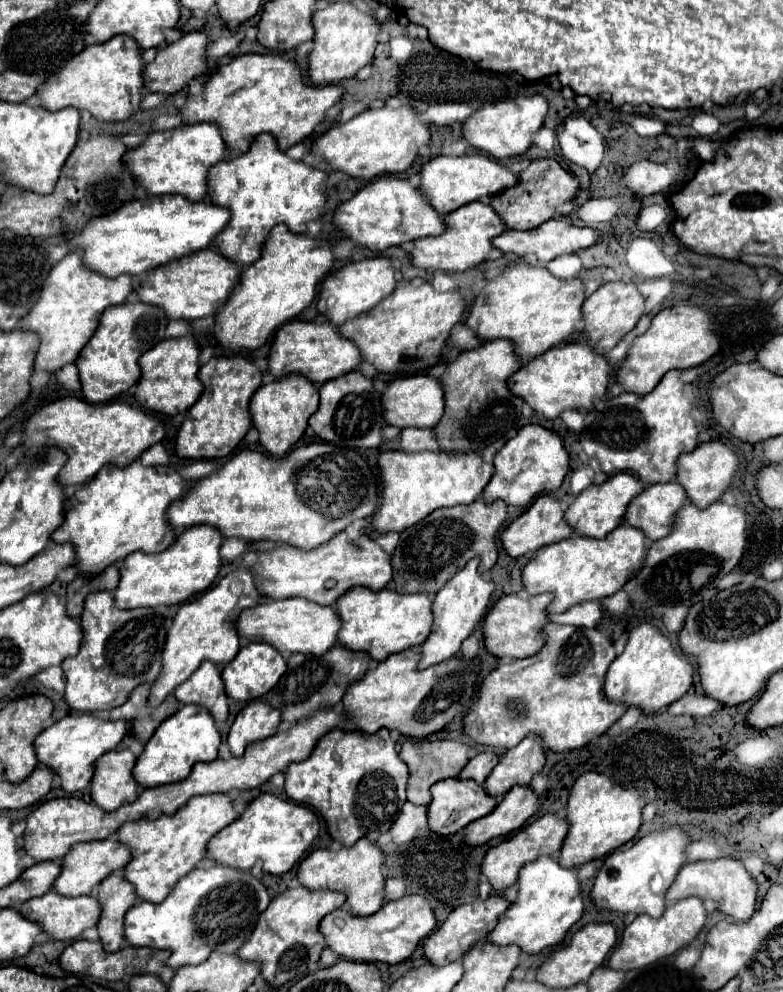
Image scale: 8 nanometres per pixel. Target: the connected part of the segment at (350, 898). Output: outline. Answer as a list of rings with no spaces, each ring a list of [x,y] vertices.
[[[361,838],[351,848],[341,848],[337,852],[313,850],[299,864],[297,880],[309,890],[339,890],[347,898],[347,912],[355,916],[371,916],[383,906],[383,854],[367,838]]]

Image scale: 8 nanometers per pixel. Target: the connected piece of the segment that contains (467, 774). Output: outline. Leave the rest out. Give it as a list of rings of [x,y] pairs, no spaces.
[[[479,752],[477,756],[473,756],[473,758],[465,764],[465,768],[463,768],[463,772],[459,774],[459,778],[461,778],[461,780],[475,780],[475,782],[483,784],[485,778],[487,778],[487,776],[491,774],[491,770],[495,768],[497,760],[499,760],[499,758],[497,758],[493,752]]]

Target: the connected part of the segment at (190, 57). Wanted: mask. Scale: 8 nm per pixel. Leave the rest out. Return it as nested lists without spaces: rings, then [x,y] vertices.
[[[191,32],[179,38],[177,42],[161,48],[155,56],[153,62],[145,64],[143,70],[143,82],[149,92],[159,92],[159,94],[175,94],[179,92],[191,78],[199,76],[205,72],[205,46],[207,46],[207,36],[201,32]]]

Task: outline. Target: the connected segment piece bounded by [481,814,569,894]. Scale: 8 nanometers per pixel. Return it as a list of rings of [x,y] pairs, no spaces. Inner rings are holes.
[[[553,814],[541,816],[539,820],[531,822],[525,828],[521,828],[515,836],[511,836],[507,840],[503,840],[501,844],[489,848],[483,862],[481,862],[481,874],[485,874],[489,884],[493,886],[493,890],[497,894],[501,894],[505,888],[509,888],[509,886],[513,886],[517,882],[519,870],[527,862],[537,860],[539,856],[555,856],[561,850],[561,844],[563,844],[563,840],[567,836],[567,828],[569,828],[569,824],[563,818],[557,818]]]

